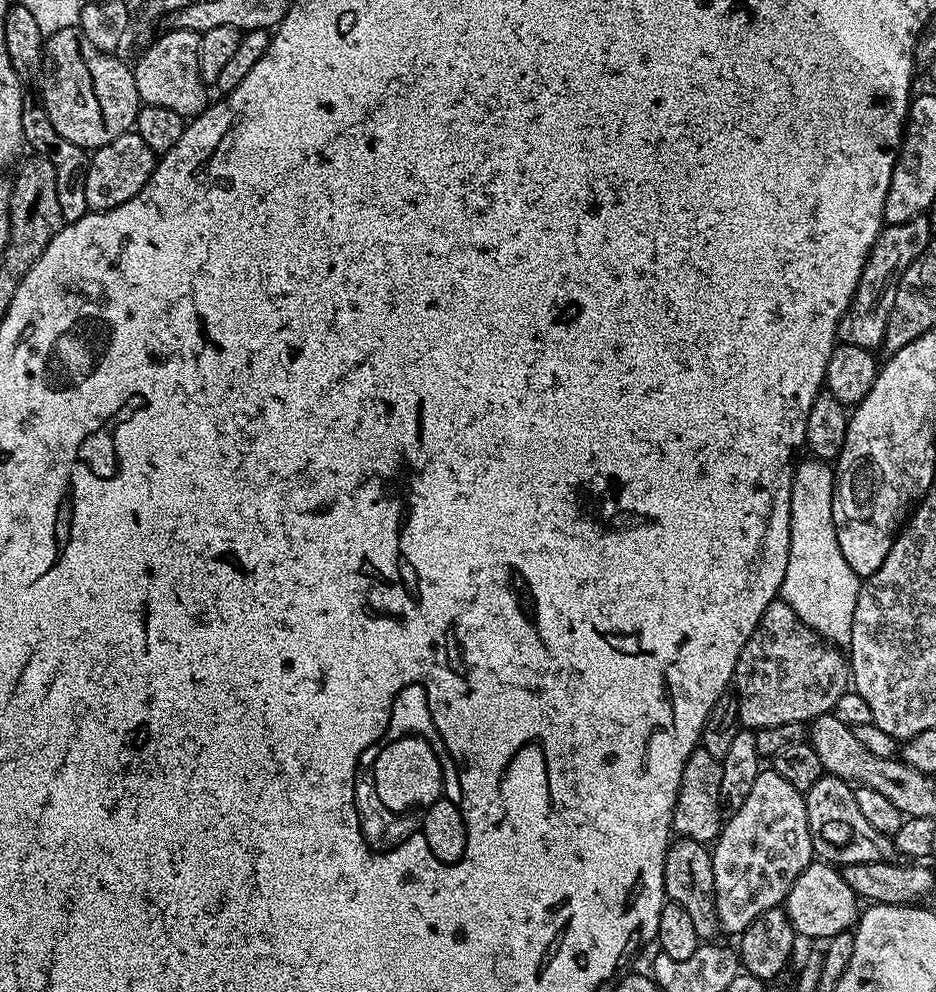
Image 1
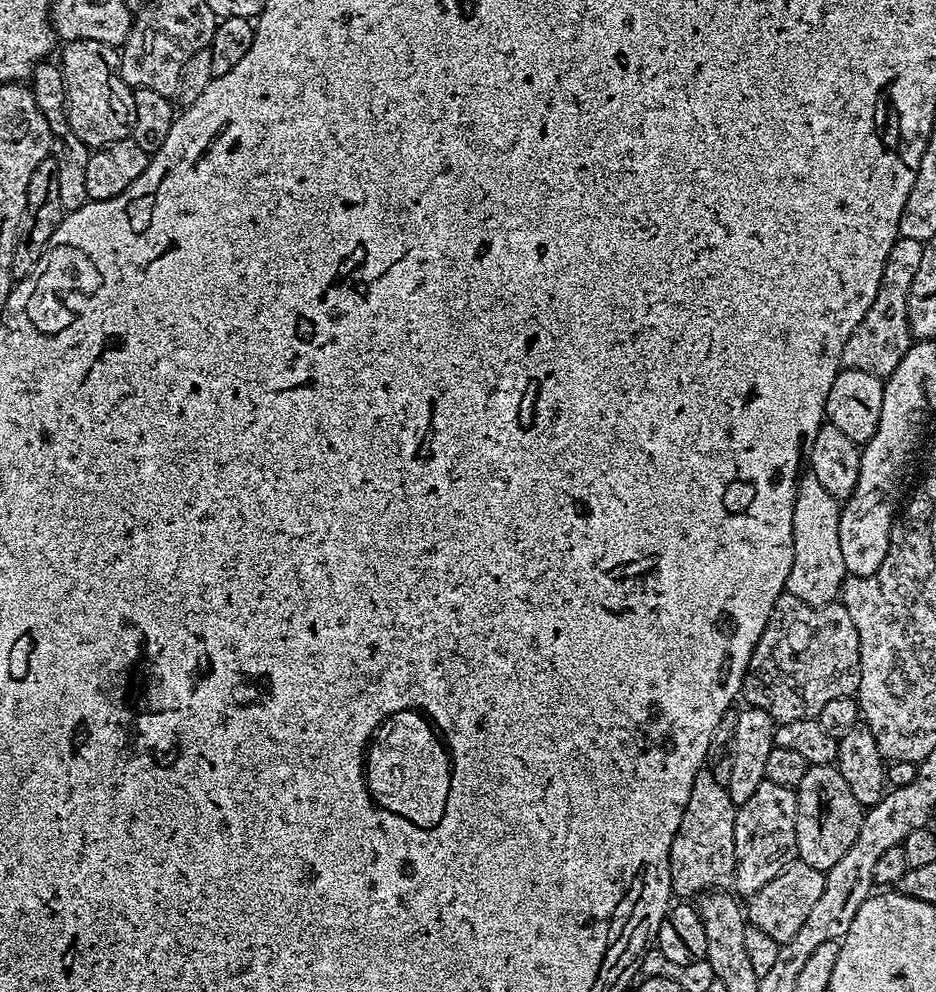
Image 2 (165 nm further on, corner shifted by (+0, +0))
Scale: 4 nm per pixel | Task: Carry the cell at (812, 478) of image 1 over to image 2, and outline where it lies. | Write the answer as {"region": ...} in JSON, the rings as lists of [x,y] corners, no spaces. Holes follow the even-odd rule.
{"region":[[[808,470],[797,479],[794,498],[794,566],[790,566],[787,592],[811,608],[833,603],[841,595],[846,573],[840,541],[841,501],[834,498]]]}

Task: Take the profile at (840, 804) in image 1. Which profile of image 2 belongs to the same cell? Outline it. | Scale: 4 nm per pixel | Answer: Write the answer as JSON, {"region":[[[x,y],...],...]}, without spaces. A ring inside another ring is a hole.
{"region":[[[814,764],[802,774],[802,782],[795,786],[796,805],[796,855],[799,863],[814,866],[814,870],[825,873],[854,846],[858,830],[864,821],[865,809],[850,794],[846,778],[833,765]]]}

